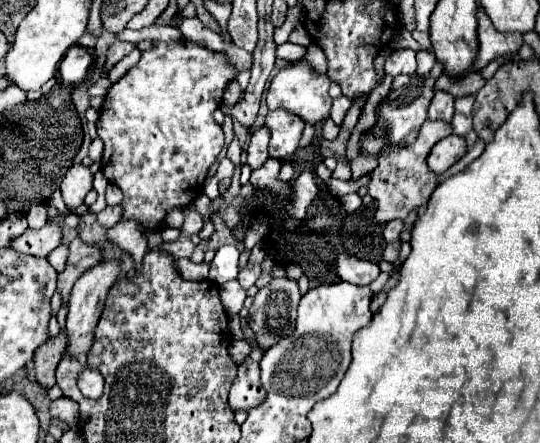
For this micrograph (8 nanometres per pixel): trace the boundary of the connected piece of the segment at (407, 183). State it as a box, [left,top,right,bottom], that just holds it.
[369,120,451,224]

